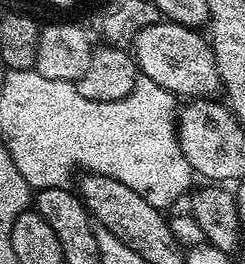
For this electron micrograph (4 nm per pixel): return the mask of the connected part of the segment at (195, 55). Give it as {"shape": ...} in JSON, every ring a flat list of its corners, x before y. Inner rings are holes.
{"shape":[[161,19,154,26,146,26,134,37,133,59,141,76,152,79,178,99,210,97,219,92,218,68,214,66,214,50,209,40,197,28]]}

